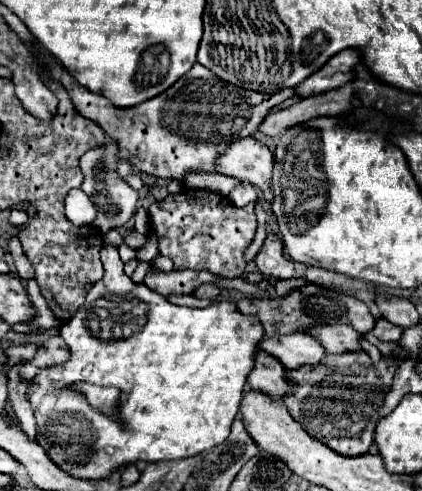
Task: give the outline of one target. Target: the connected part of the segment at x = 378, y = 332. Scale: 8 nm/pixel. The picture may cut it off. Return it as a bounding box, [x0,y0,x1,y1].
[372,318,402,342]

